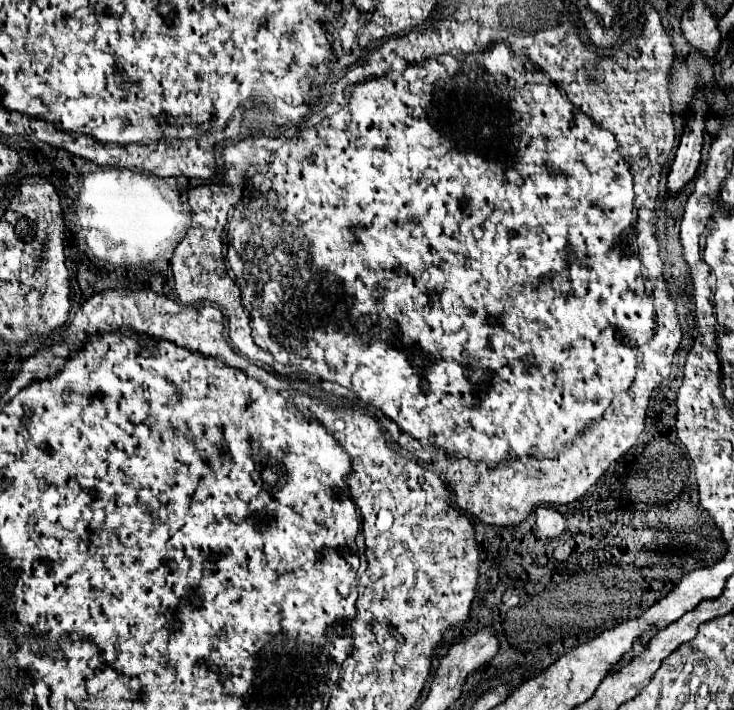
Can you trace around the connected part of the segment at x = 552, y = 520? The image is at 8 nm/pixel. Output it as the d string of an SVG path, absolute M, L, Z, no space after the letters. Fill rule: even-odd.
M549 507L535 509L535 535L537 537L557 537L565 529L565 517Z

